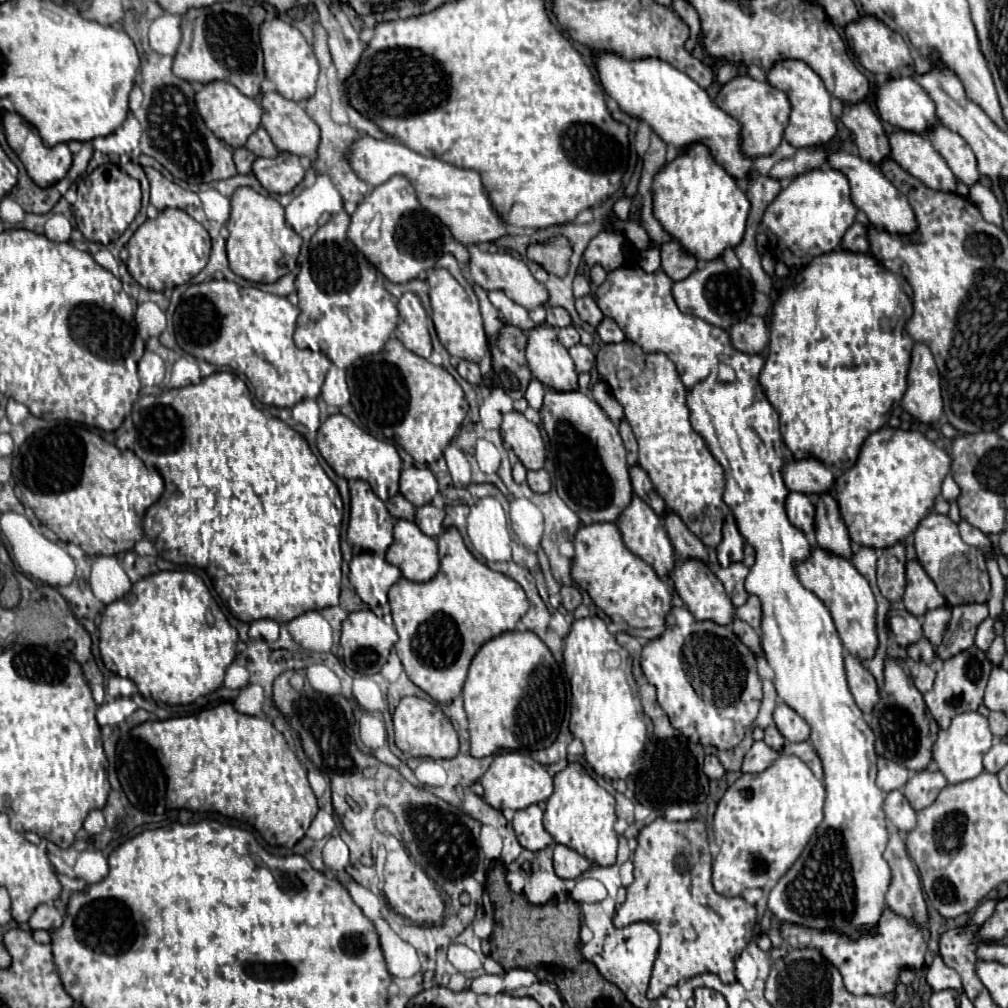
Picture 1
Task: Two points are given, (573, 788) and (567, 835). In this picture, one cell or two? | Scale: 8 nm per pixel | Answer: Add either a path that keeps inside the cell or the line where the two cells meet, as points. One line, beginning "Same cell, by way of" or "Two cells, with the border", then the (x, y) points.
Same cell, by way of (570, 813)

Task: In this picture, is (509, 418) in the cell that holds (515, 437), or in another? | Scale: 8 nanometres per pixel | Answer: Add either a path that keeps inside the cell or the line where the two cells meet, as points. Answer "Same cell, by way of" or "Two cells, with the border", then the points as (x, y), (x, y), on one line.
Same cell, by way of (518, 422)

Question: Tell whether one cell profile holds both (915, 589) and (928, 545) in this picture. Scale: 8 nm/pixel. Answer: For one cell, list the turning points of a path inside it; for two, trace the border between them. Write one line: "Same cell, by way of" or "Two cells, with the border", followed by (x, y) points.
Two cells, with the border (917, 560), (920, 562), (920, 565), (923, 565), (924, 571), (932, 578), (932, 581), (935, 581), (939, 592), (944, 594), (947, 606)

